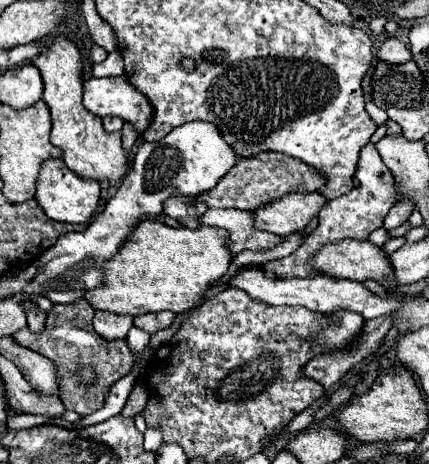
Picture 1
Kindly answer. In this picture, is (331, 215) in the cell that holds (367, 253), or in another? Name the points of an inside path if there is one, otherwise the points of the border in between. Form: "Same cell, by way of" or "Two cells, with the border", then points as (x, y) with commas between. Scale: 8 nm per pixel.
Two cells, with the border (323, 273), (312, 266), (311, 259), (326, 244), (333, 244), (347, 239), (368, 240)

